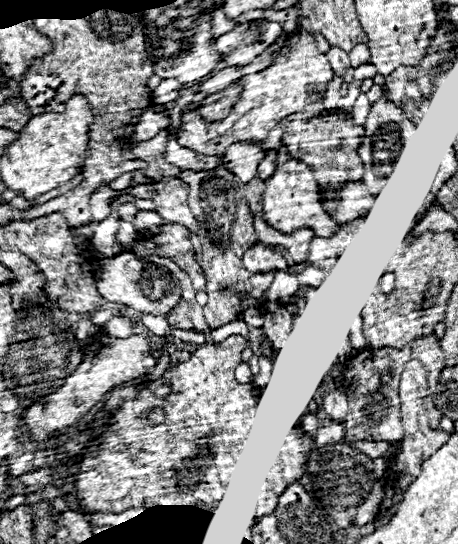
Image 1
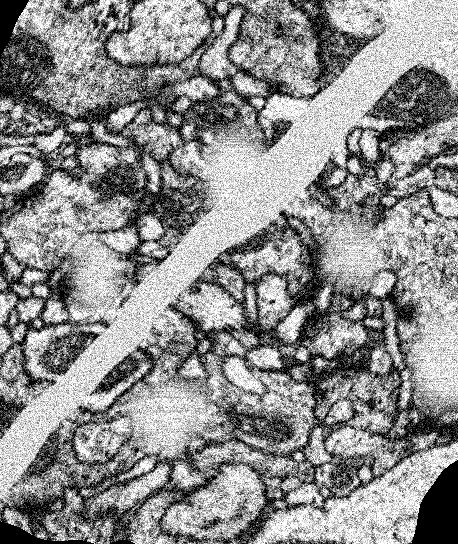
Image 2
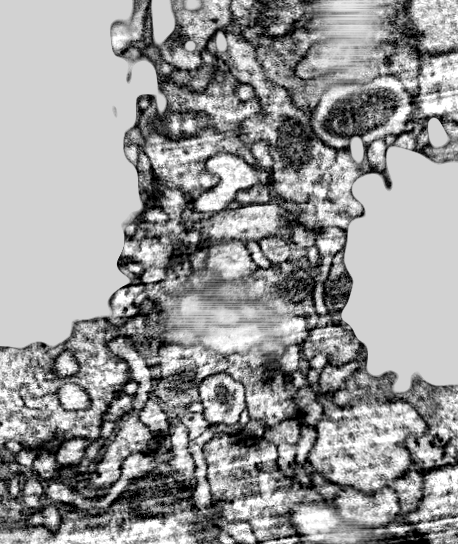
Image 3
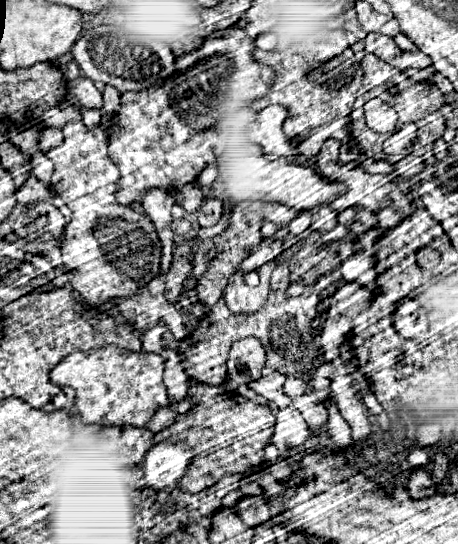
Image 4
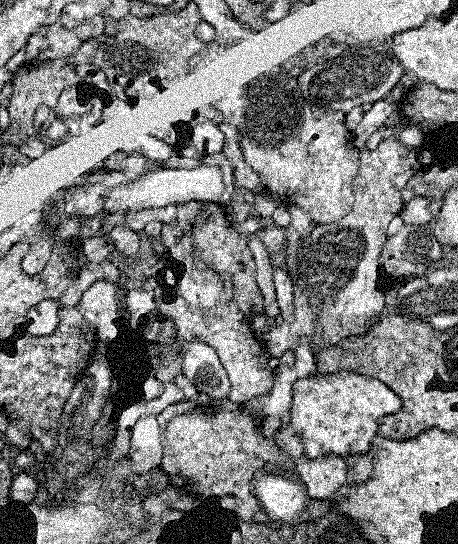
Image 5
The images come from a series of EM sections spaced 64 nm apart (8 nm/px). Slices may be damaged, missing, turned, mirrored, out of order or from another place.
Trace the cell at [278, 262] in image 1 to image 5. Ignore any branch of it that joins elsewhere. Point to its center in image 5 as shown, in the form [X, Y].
[219, 245]

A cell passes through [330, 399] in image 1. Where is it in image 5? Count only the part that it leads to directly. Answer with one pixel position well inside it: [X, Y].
[34, 148]

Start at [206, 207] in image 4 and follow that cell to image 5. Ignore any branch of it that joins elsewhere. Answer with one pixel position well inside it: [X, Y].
[251, 225]

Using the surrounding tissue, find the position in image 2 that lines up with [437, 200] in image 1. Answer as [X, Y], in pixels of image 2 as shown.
[139, 384]

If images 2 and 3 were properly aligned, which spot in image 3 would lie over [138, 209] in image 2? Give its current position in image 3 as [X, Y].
[330, 272]

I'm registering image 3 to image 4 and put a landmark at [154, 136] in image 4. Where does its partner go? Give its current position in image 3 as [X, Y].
[333, 186]

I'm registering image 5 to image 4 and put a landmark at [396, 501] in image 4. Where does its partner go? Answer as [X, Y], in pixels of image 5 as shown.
[44, 506]

